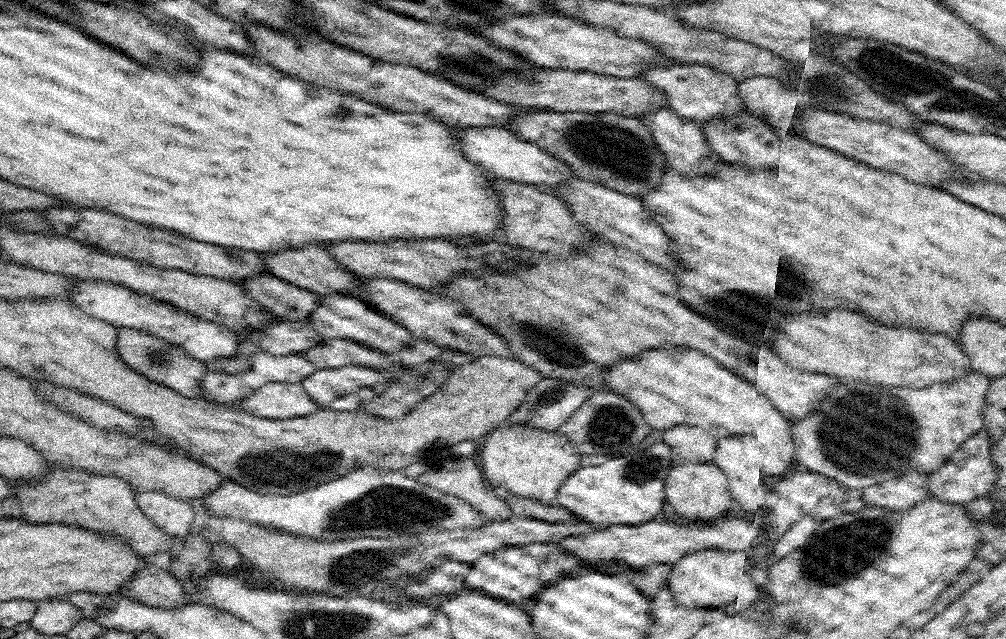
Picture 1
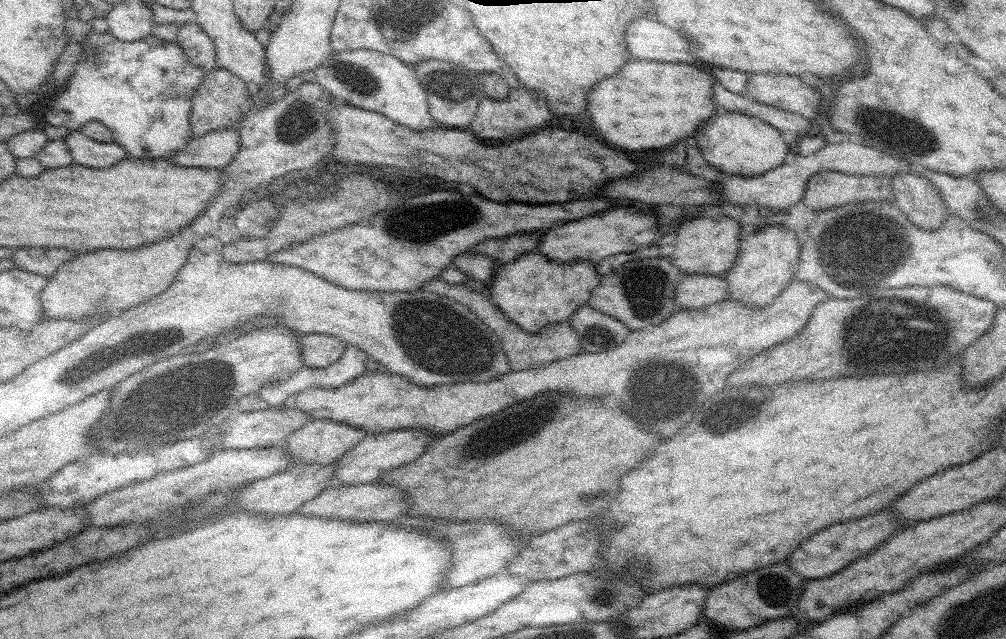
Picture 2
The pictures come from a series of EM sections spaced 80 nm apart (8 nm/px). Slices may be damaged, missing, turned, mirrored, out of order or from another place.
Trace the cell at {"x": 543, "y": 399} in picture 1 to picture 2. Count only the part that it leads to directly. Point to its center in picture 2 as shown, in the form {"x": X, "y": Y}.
{"x": 597, "y": 331}

